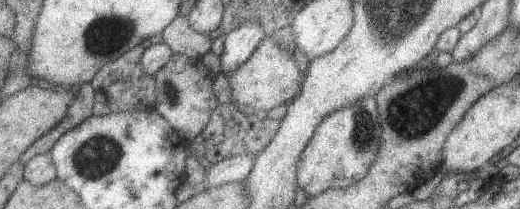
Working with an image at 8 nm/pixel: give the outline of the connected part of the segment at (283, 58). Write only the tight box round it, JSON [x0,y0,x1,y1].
[228,35,307,112]

